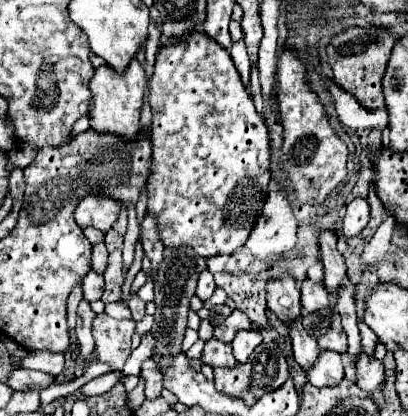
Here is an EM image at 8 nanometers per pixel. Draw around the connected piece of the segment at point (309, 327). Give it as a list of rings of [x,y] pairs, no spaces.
[[[335,307],[309,313],[301,319],[301,323],[305,331],[309,331],[317,339],[317,345],[323,351],[337,351],[337,353],[347,351],[347,335],[341,327],[341,317],[335,311]]]

